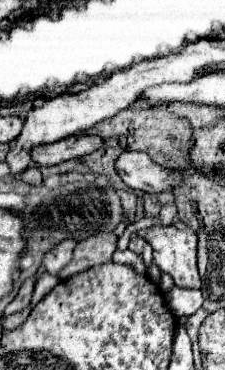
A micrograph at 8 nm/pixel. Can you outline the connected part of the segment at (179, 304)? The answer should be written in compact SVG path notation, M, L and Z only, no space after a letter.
M172 287L166 297L166 307L176 315L192 315L202 307L202 293L198 289L182 289L182 287Z

